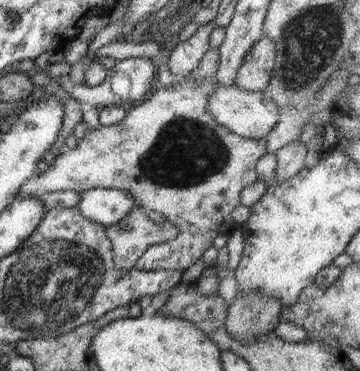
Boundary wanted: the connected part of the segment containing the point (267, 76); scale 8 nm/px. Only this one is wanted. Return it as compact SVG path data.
M265 35L247 52L237 70L236 86L239 89L263 92L272 80L276 64L275 42Z

